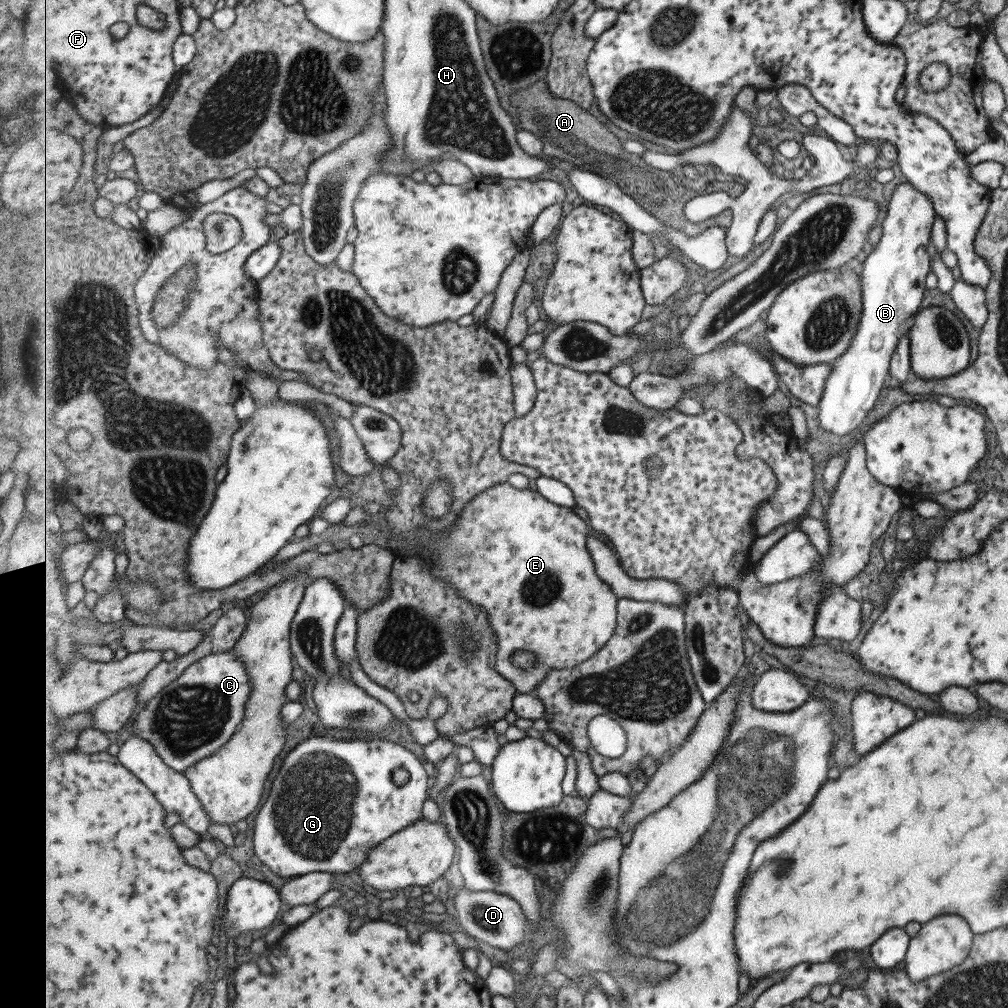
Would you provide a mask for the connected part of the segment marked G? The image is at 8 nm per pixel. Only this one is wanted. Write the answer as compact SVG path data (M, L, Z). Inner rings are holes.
M313 735L313 738L301 741L284 758L284 763L272 783L272 789L270 790L268 799L254 818L254 833L252 837L254 852L265 865L270 867L272 872L275 872L281 877L293 876L296 878L314 872L349 872L349 870L353 870L353 868L359 868L360 864L363 864L368 854L377 845L381 845L387 838L393 837L394 834L401 833L403 829L422 820L423 804L425 804L425 800L429 798L429 776L427 776L427 774L428 772L425 772L425 768L423 768L423 762L421 762L413 752L407 750L406 746L401 746L401 744L396 744L393 741L384 738L360 740ZM401 766L405 766L405 770L411 772L411 780L409 780L409 784L403 786L403 788L399 788L399 786L393 782L393 772L395 772L397 768L401 768Z

